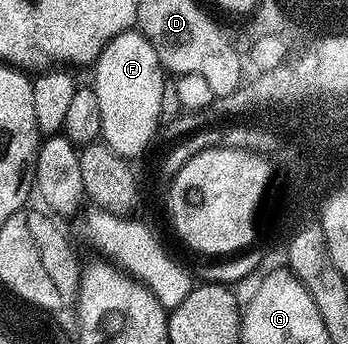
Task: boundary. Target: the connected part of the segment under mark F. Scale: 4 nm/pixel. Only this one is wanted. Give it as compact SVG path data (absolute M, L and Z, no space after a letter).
M139 31L120 33L101 48L95 62L91 88L99 95L99 111L103 111L101 137L106 145L126 159L137 157L157 136L160 104L167 78L161 60L151 43Z

